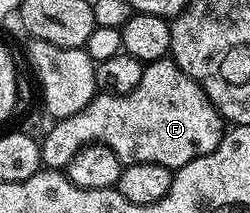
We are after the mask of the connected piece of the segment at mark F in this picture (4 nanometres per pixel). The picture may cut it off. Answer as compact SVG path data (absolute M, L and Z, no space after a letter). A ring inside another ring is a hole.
M171 58L156 60L145 65L143 78L139 78L139 86L131 90L131 94L107 94L102 92L93 97L93 101L79 114L71 114L67 118L56 121L54 128L40 141L41 163L49 170L65 170L69 160L89 144L102 144L112 150L121 159L122 165L151 162L171 169L187 166L195 158L203 154L211 154L215 146L225 137L226 129L217 108L209 101L207 94L193 81Z

